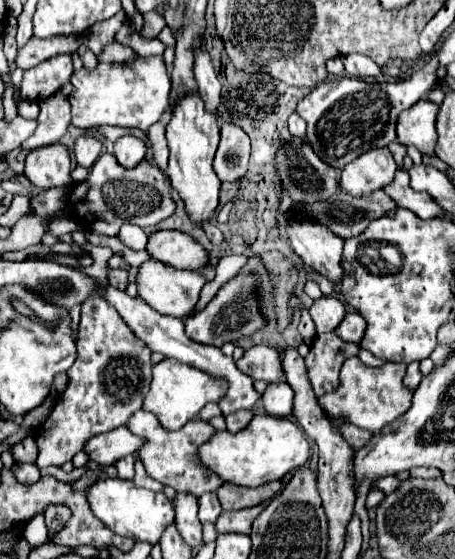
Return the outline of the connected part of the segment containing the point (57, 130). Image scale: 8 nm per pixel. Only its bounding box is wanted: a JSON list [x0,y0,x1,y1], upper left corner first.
[22,92,71,149]

